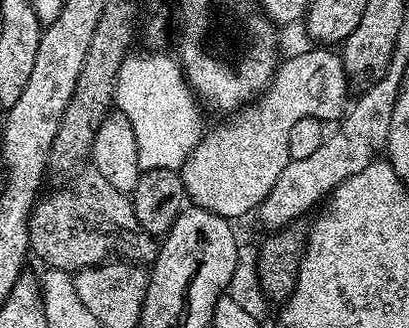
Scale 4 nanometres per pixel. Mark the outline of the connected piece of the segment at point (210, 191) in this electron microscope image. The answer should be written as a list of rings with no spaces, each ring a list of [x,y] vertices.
[[[312,49],[284,58],[271,78],[271,84],[266,91],[250,105],[232,114],[228,123],[215,127],[204,134],[199,144],[189,153],[183,162],[181,174],[183,176],[183,190],[186,198],[194,206],[202,207],[204,211],[212,211],[228,221],[236,221],[242,215],[254,212],[265,201],[265,197],[277,185],[277,177],[281,177],[281,169],[290,163],[289,129],[297,125],[302,119],[317,119],[324,124],[334,124],[343,118],[349,110],[347,91],[349,84],[347,74],[343,68],[343,60],[331,49]]]

